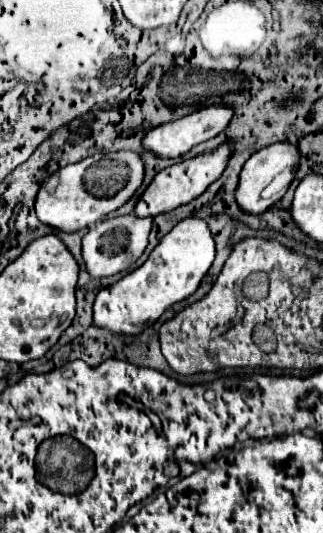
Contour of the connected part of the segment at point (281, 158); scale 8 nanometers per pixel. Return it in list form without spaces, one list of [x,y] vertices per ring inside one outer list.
[[[278,142],[278,144],[272,144],[272,146],[260,148],[256,154],[252,154],[252,156],[248,158],[248,162],[244,164],[244,168],[242,168],[240,184],[238,184],[238,190],[236,190],[236,200],[238,200],[240,208],[246,210],[246,212],[250,212],[250,214],[262,214],[262,212],[268,210],[272,204],[276,204],[276,202],[284,196],[286,188],[280,190],[280,192],[276,192],[276,194],[272,194],[272,196],[264,196],[264,192],[266,192],[266,188],[270,186],[270,182],[272,182],[278,174],[282,174],[282,172],[286,172],[286,170],[288,170],[288,178],[294,178],[296,162],[300,162],[300,150],[298,150],[294,144],[290,144],[290,142]]]

